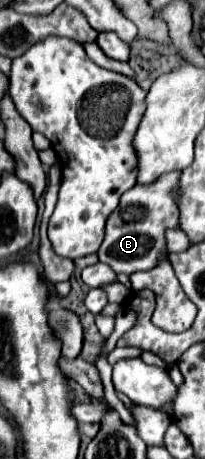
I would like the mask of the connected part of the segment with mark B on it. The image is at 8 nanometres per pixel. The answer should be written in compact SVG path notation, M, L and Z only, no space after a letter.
M167 173L153 181L153 185L135 185L121 195L119 207L109 215L105 225L105 239L97 251L99 261L109 265L115 273L131 275L135 271L149 271L157 265L159 253L167 253L165 229L179 227L179 209L173 199L173 185L179 173Z

